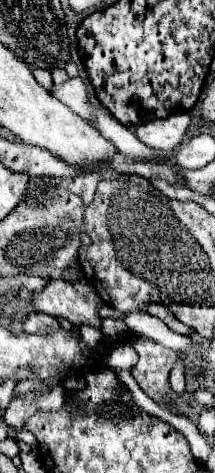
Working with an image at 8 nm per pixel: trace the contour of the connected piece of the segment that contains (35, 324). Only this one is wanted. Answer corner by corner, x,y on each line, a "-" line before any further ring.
30,312
24,320
22,320
22,330
26,334
48,334
52,330
58,330
60,324
54,316
48,314
40,314
40,312

